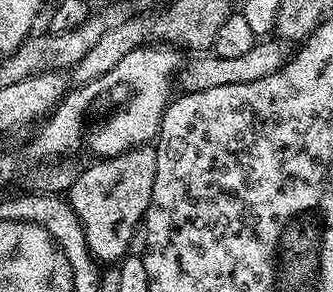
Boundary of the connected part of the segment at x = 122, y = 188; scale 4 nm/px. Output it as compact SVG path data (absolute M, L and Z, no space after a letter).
M152 145L135 147L109 159L96 159L81 170L66 193L66 201L82 225L93 259L101 264L115 264L129 254L131 247L128 246L135 235L137 238L146 209L152 203L155 172L156 149Z

